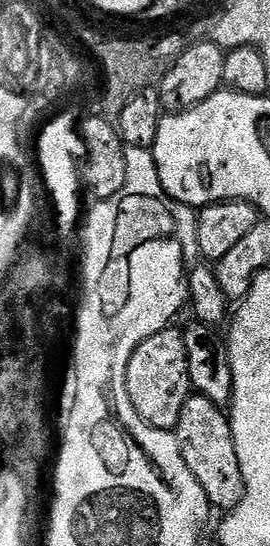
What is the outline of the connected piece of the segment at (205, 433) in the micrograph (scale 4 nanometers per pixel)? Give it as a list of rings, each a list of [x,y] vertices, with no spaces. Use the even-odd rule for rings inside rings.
[[[189,395],[178,415],[174,432],[178,439],[178,451],[182,451],[182,459],[186,459],[186,467],[190,467],[194,479],[202,483],[209,506],[213,510],[236,509],[238,503],[242,503],[244,480],[242,467],[238,467],[238,447],[234,447],[229,414],[206,397]]]

